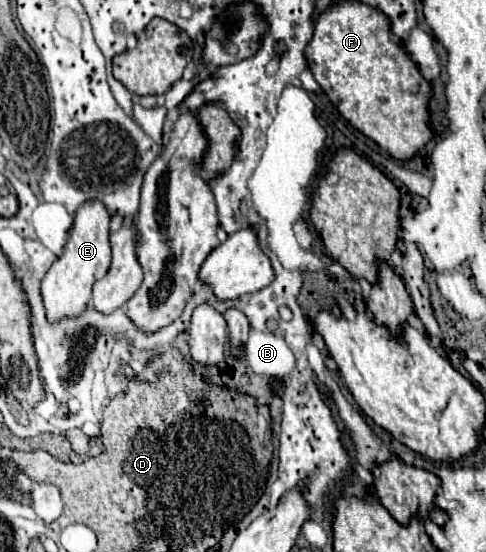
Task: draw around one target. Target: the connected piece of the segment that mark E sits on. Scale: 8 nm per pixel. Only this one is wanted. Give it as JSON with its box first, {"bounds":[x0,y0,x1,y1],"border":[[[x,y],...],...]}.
{"bounds":[41,199,111,321],"border":[[[89,199],[77,209],[65,251],[51,265],[41,283],[41,295],[45,301],[49,321],[59,321],[65,315],[79,315],[81,309],[91,301],[93,283],[107,273],[111,263],[109,225],[111,225],[111,213],[99,199]]]}

